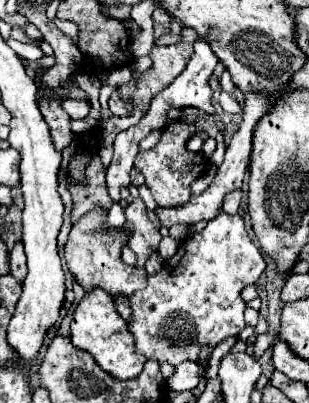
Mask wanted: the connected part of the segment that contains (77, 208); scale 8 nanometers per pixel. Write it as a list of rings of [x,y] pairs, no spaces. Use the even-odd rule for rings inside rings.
[[[95,156],[95,160],[91,160],[91,164],[87,164],[87,186],[79,186],[69,180],[69,192],[73,194],[71,222],[77,222],[95,204],[99,204],[103,208],[111,206],[111,196],[105,194],[105,172],[103,172],[99,156]]]

